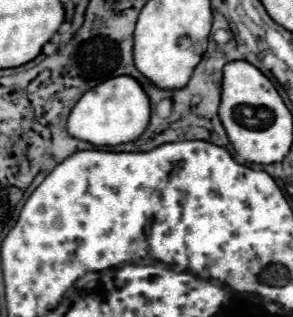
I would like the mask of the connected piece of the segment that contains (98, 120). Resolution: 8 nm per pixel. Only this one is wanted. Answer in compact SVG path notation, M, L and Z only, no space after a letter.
M118 75L86 91L68 117L68 133L92 145L122 145L136 141L150 121L150 99L142 85L130 75Z

